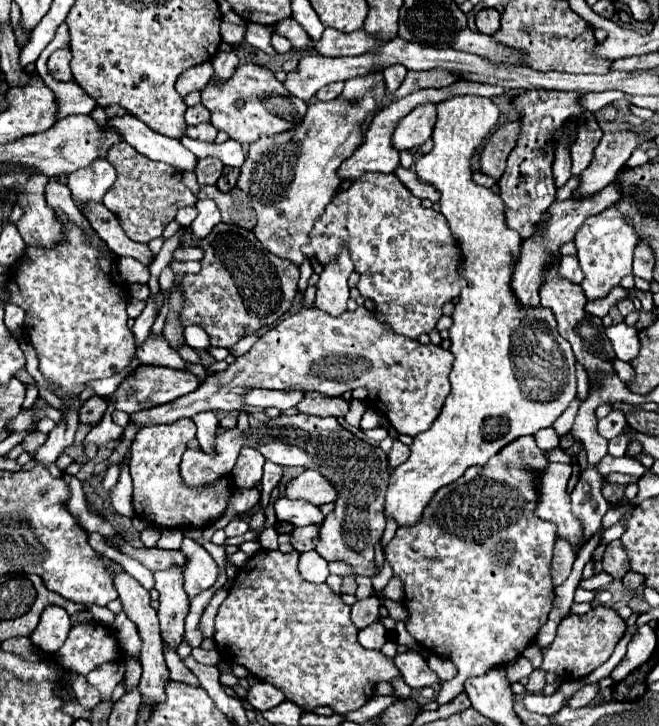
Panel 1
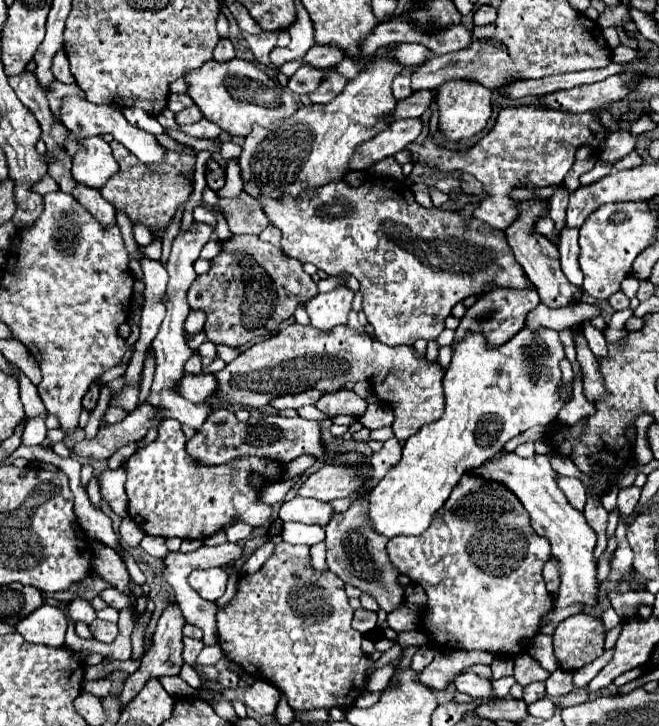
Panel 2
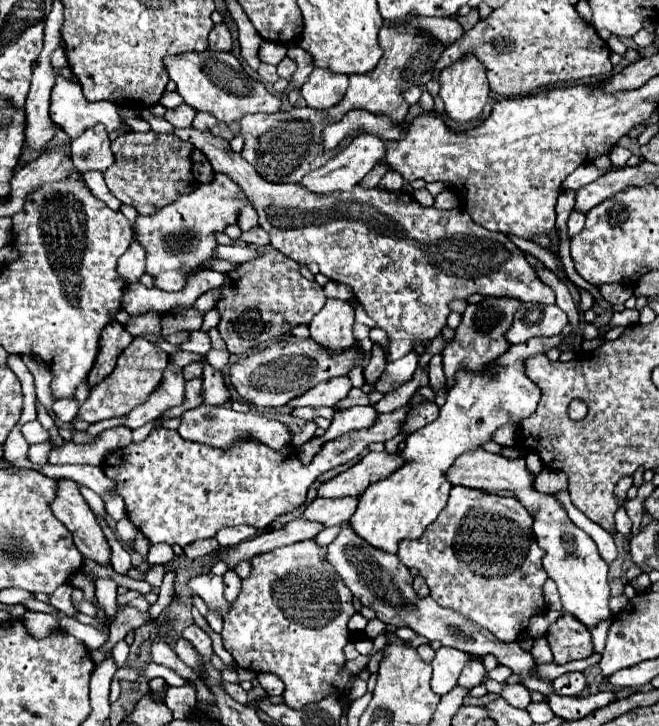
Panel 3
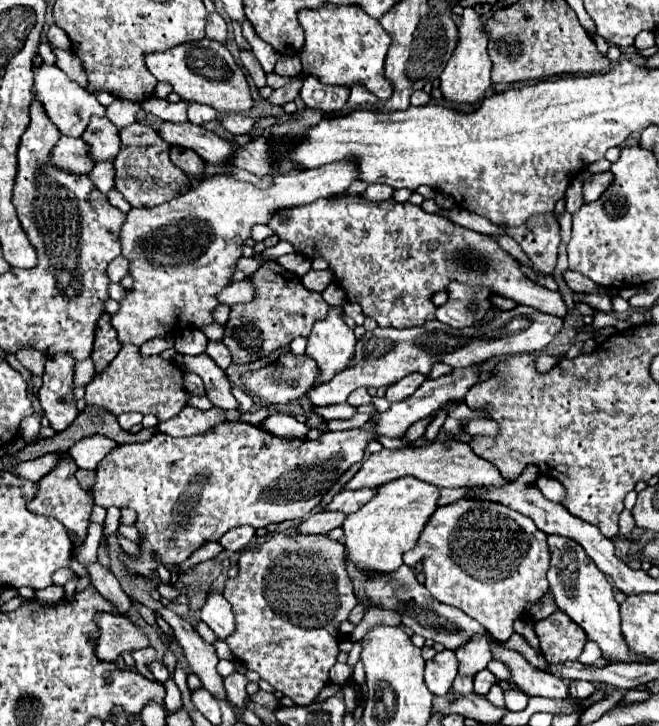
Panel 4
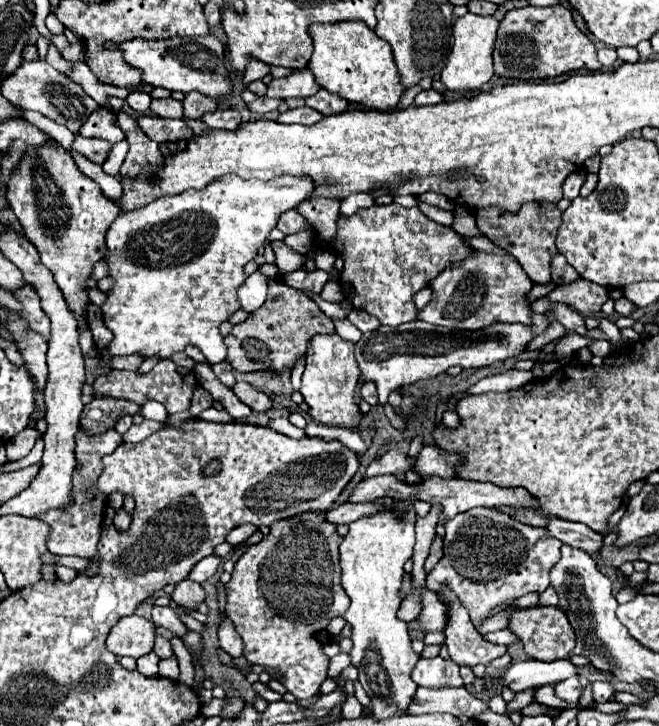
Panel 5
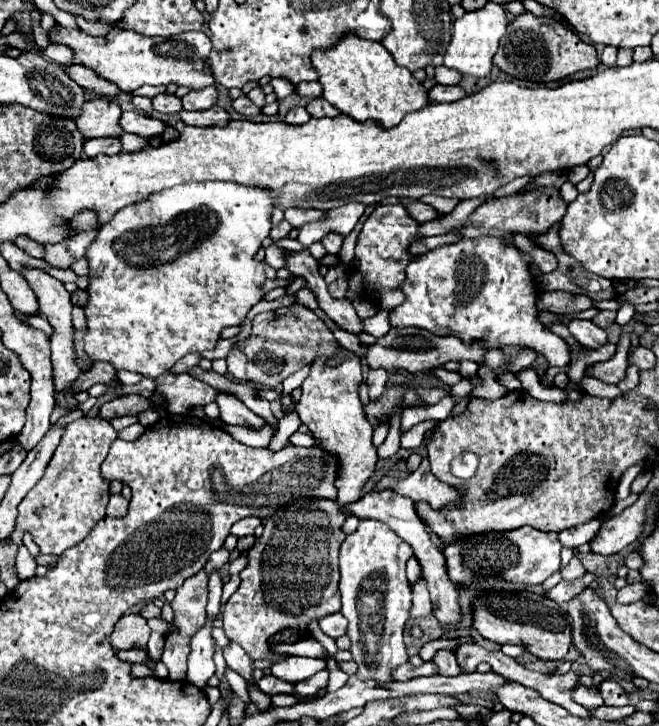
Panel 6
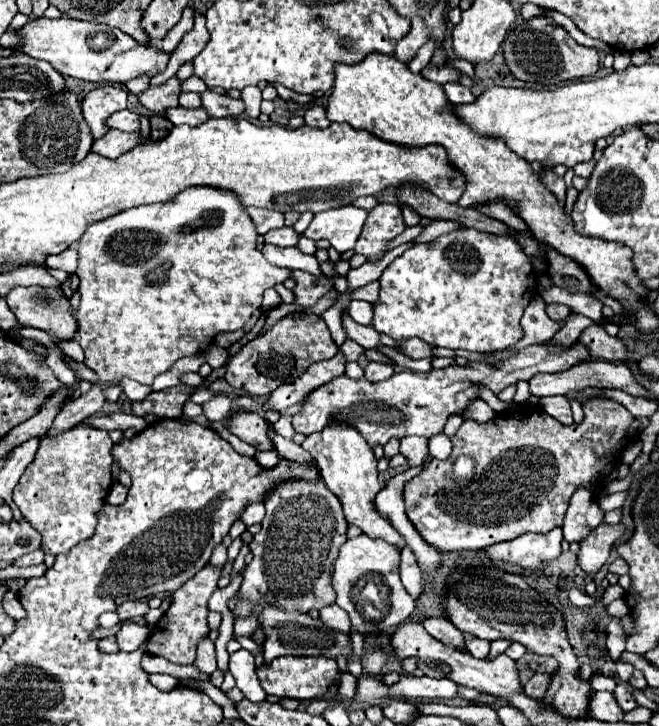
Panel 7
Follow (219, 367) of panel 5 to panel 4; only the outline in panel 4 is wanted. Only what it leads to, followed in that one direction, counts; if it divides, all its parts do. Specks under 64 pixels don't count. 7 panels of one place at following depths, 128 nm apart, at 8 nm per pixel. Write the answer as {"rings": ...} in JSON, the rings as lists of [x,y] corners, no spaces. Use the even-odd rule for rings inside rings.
{"rings":[[[232,385],[232,393],[234,397],[238,400],[238,411],[241,414],[248,412],[253,405],[251,397],[244,391],[242,387],[237,385]]]}

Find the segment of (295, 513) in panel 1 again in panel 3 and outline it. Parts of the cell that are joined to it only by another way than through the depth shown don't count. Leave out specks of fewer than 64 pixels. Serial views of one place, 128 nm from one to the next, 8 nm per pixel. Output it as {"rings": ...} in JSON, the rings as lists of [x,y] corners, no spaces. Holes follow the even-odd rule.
{"rings":[[[316,498],[306,510],[304,516],[306,520],[320,522],[324,526],[340,526],[352,518],[356,512],[358,498]]]}

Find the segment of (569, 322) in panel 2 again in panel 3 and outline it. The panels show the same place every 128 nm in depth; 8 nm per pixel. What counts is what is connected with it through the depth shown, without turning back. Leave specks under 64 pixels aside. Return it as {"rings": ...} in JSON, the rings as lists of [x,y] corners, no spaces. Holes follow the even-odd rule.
{"rings":[[[522,304],[520,310],[516,310],[514,322],[506,332],[508,344],[522,344],[530,338],[546,338],[546,336],[558,336],[562,328],[568,324],[566,312],[560,310],[556,304],[544,306],[544,304]]]}

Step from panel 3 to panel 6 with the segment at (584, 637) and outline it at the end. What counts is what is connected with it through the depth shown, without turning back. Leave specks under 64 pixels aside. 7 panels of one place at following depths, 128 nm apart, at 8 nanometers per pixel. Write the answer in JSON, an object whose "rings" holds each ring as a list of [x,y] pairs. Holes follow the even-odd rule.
{"rings":[[[482,590],[480,596],[472,600],[472,628],[478,630],[486,640],[492,640],[496,644],[524,646],[530,654],[542,660],[562,660],[572,646],[572,626],[568,620],[568,612],[554,600],[532,590]]]}

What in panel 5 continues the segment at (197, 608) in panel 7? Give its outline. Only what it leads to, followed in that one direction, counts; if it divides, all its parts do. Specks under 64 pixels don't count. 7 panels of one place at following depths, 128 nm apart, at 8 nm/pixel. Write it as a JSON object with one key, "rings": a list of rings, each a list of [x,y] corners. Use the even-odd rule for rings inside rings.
{"rings":[[[190,578],[182,580],[182,582],[176,586],[174,594],[172,594],[172,602],[174,602],[176,606],[186,608],[186,610],[196,610],[198,604],[202,604],[204,600],[206,600],[206,592],[204,592],[202,584],[198,584],[198,582],[190,580]],[[176,656],[172,658],[166,658],[166,660],[160,660],[160,676],[162,678],[168,678],[168,680],[178,680],[178,660]]]}

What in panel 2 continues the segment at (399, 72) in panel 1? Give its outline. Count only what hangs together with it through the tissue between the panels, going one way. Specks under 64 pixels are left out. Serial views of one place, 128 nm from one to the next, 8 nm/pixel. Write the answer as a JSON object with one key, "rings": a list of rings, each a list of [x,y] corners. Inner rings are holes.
{"rings":[[[408,74],[396,76],[396,80],[394,80],[394,84],[392,84],[392,90],[394,90],[394,98],[396,98],[396,100],[404,100],[404,98],[412,96],[410,76],[408,76]]]}

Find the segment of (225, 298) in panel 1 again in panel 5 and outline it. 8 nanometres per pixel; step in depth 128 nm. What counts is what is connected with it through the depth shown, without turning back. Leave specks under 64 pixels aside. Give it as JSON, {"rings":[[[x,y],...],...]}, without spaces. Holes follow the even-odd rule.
{"rings":[[[272,278],[268,288],[266,302],[242,324],[224,338],[228,348],[228,364],[238,372],[258,372],[258,370],[292,370],[296,360],[306,354],[308,340],[316,334],[332,334],[332,320],[304,296],[300,290],[294,290],[282,282],[282,278]]]}

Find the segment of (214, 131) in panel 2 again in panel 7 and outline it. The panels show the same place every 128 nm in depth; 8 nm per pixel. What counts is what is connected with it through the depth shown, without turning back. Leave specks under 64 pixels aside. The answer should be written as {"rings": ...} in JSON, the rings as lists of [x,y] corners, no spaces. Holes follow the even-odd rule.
{"rings":[[[182,92],[180,94],[180,106],[182,108],[200,108],[200,94]]]}

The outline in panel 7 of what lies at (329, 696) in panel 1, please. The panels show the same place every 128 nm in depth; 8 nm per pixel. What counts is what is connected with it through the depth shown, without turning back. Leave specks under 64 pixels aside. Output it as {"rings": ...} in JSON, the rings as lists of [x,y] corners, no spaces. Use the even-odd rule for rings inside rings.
{"rings":[[[286,480],[284,484],[278,484],[272,488],[266,504],[266,518],[262,520],[262,530],[254,534],[254,540],[250,542],[250,550],[254,554],[252,562],[246,566],[244,582],[240,586],[240,596],[260,602],[268,600],[278,604],[282,610],[300,610],[308,612],[312,608],[320,610],[334,602],[336,594],[330,582],[332,566],[338,556],[338,548],[346,542],[346,518],[342,514],[340,500],[326,488],[324,480]],[[248,616],[248,618],[238,618],[234,622],[234,632],[242,634],[242,636],[250,636],[254,630],[258,628],[258,616]]]}

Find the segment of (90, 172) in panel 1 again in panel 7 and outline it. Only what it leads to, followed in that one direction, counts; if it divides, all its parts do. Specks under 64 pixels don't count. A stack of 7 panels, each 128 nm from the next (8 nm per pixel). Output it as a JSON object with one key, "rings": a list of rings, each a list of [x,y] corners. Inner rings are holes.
{"rings":[[[100,86],[94,88],[92,92],[88,92],[82,98],[82,106],[84,106],[84,120],[88,122],[88,126],[92,128],[92,136],[94,138],[102,138],[108,128],[106,128],[106,118],[118,110],[126,108],[126,90],[122,86]]]}

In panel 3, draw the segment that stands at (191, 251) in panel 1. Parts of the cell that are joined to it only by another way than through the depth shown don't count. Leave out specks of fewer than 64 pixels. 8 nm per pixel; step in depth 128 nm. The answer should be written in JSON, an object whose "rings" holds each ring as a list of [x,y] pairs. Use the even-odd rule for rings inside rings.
{"rings":[[[218,246],[216,256],[230,262],[248,262],[248,260],[254,260],[258,252],[246,246]]]}

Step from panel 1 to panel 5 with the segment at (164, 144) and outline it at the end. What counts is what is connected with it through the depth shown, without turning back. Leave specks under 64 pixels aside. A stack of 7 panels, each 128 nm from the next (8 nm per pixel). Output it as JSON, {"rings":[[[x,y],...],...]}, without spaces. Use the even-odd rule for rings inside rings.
{"rings":[[[34,60],[34,62],[20,64],[20,68],[12,72],[12,76],[4,78],[2,92],[4,92],[4,98],[12,100],[12,104],[24,110],[40,112],[42,116],[54,120],[56,124],[64,124],[74,134],[78,134],[78,128],[98,108],[98,104],[82,90],[80,84],[72,82],[68,76],[54,70],[46,60]]]}

